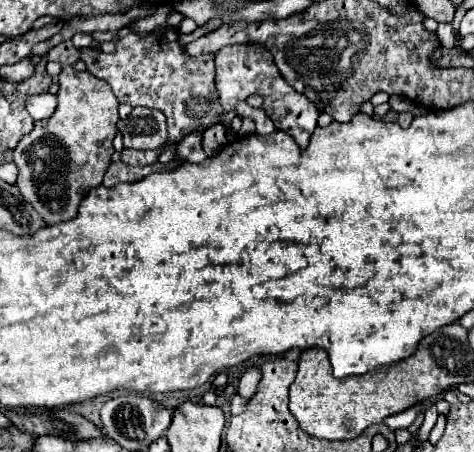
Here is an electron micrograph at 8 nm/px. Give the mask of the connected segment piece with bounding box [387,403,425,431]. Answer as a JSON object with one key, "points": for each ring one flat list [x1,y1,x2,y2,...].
{"points":[[418,403,403,412,387,417,387,426,392,431,399,428,407,429,414,422,417,414,424,406,424,403]]}

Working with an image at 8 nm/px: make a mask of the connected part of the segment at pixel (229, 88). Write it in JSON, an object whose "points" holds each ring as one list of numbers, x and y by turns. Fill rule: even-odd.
{"points":[[237,44,237,46,225,46,215,54,215,86,219,94,219,102,225,112,233,110,239,100,245,100,251,94,259,94,263,98,263,110,273,120,275,128,281,132,287,132,295,138,299,148,307,148,309,136,317,128,319,108,301,92,293,90,277,70,273,56,263,48,255,44]]}

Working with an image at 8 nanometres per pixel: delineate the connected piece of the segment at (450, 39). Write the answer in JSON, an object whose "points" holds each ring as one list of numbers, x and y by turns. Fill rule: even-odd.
{"points":[[439,23,436,30,441,46,446,48,455,47,453,29,450,23]]}

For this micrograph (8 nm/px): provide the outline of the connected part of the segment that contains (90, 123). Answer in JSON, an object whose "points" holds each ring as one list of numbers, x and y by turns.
{"points":[[63,66,61,74,57,76,59,82,59,92,57,92,57,110,53,112,51,118,35,122,33,130,23,136,13,150,13,162,19,168,19,178,17,178,17,188,21,196,39,212,39,216,47,224,63,222,69,220,77,214,77,206,81,198,89,192,89,188,99,186,103,182,103,174,111,164,111,156,115,152,113,148,113,136,117,130,119,122,119,100,113,94,111,86,101,80,91,76,85,70,75,70,73,66]]}

